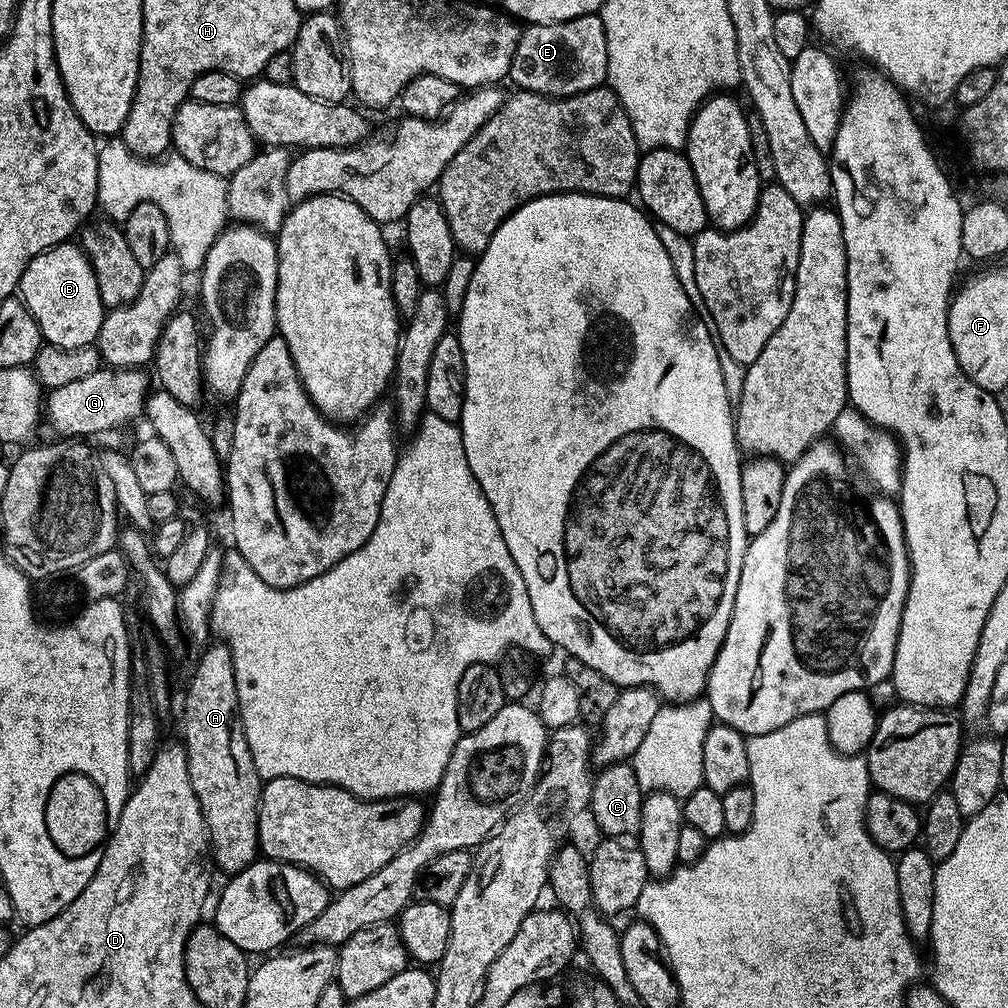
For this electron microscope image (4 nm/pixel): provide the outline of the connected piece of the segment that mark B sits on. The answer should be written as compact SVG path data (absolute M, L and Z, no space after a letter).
M79 243L55 244L50 250L35 256L30 262L30 266L26 266L26 270L22 274L18 295L30 310L30 314L34 314L40 335L47 343L59 348L81 348L99 341L106 309L98 294L98 282L88 261L88 255L85 254Z

